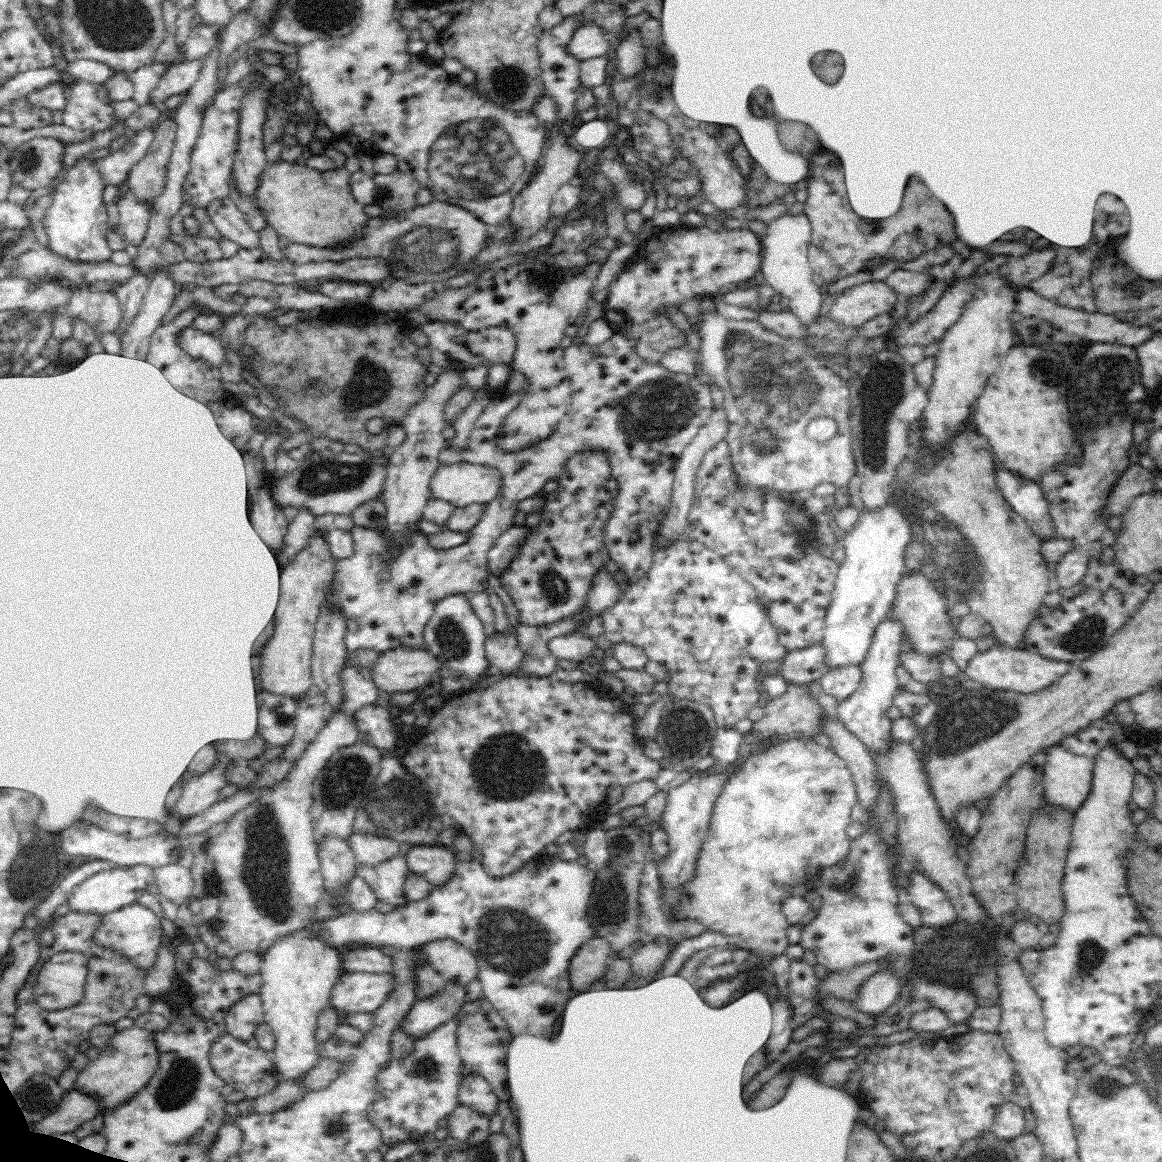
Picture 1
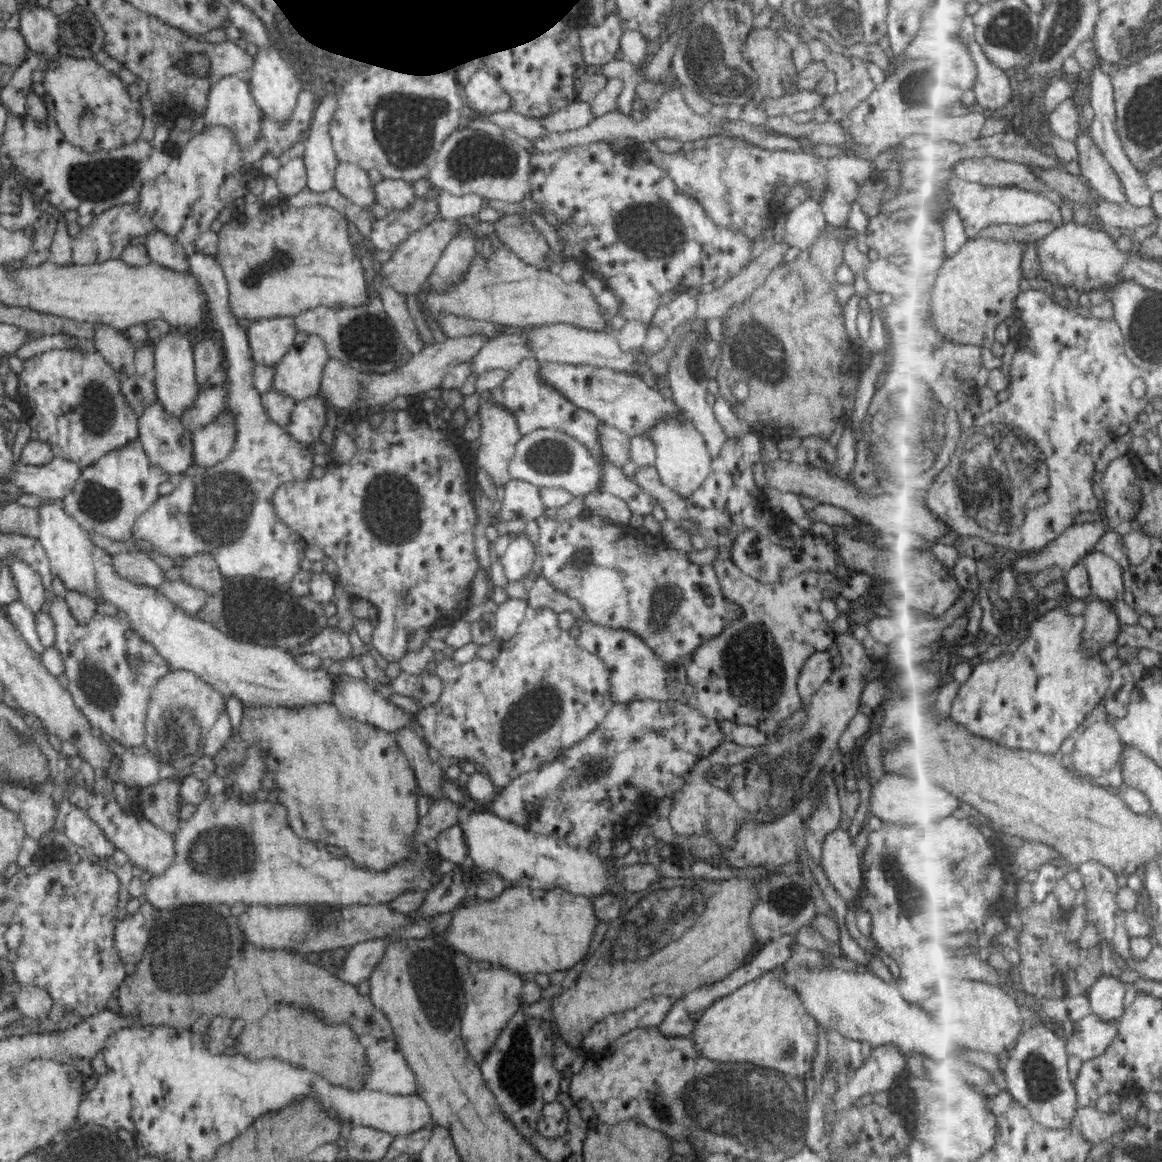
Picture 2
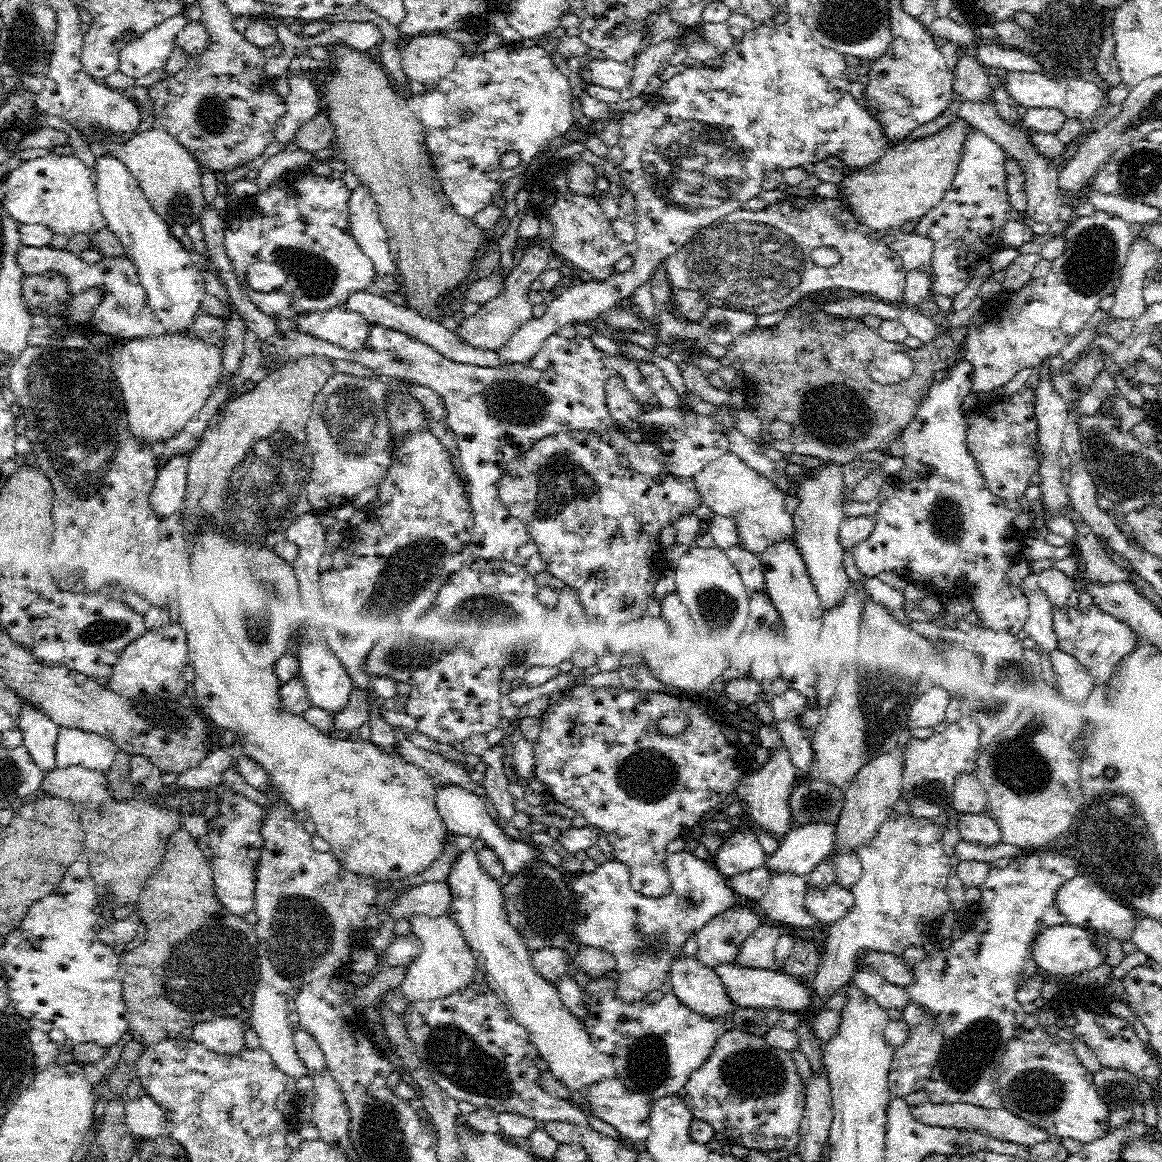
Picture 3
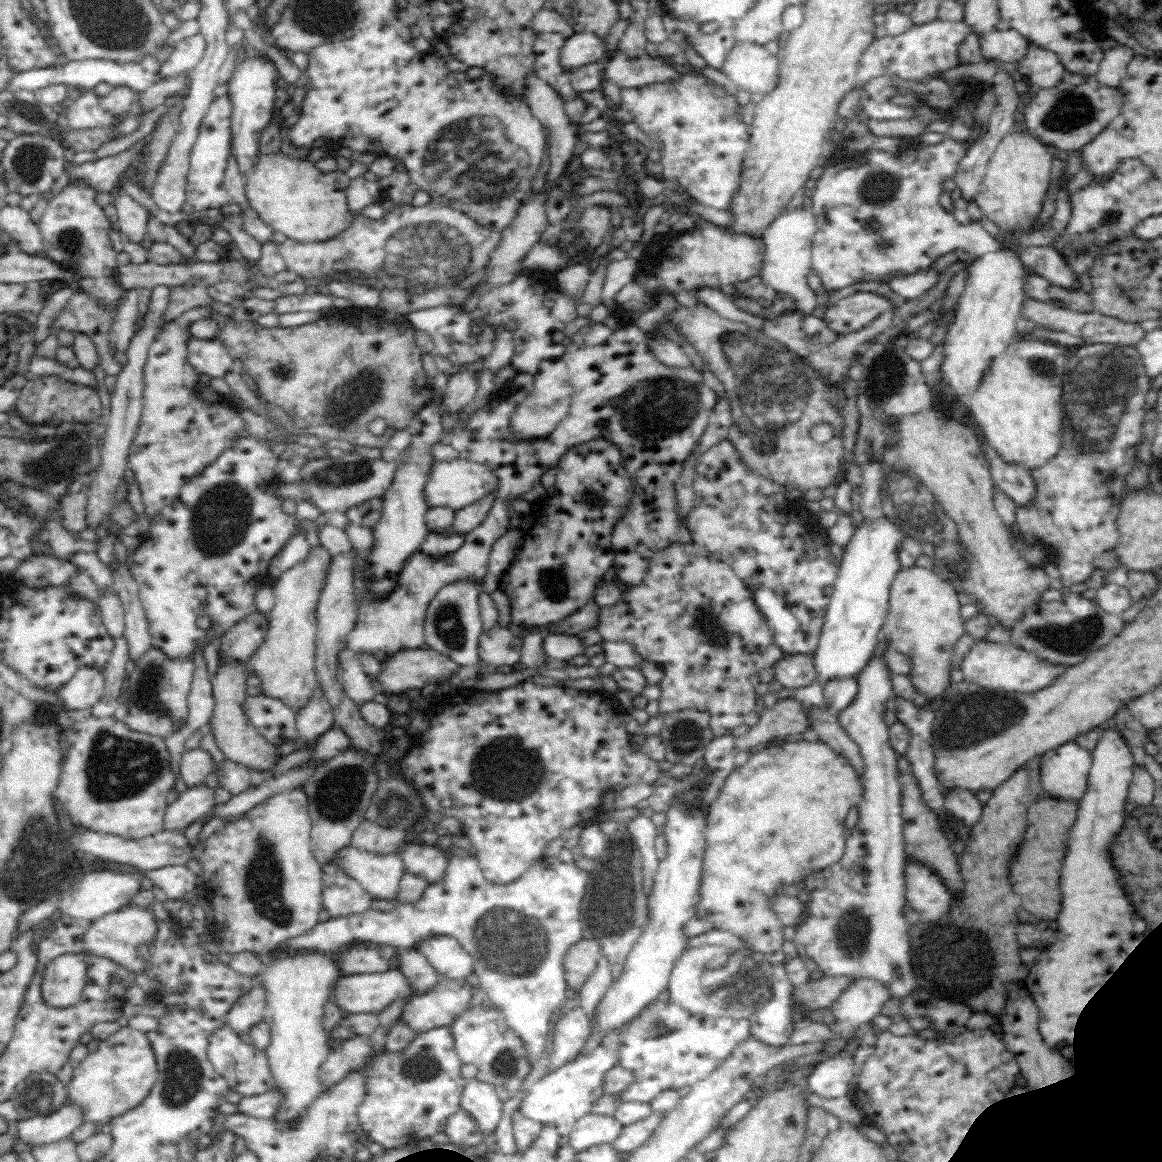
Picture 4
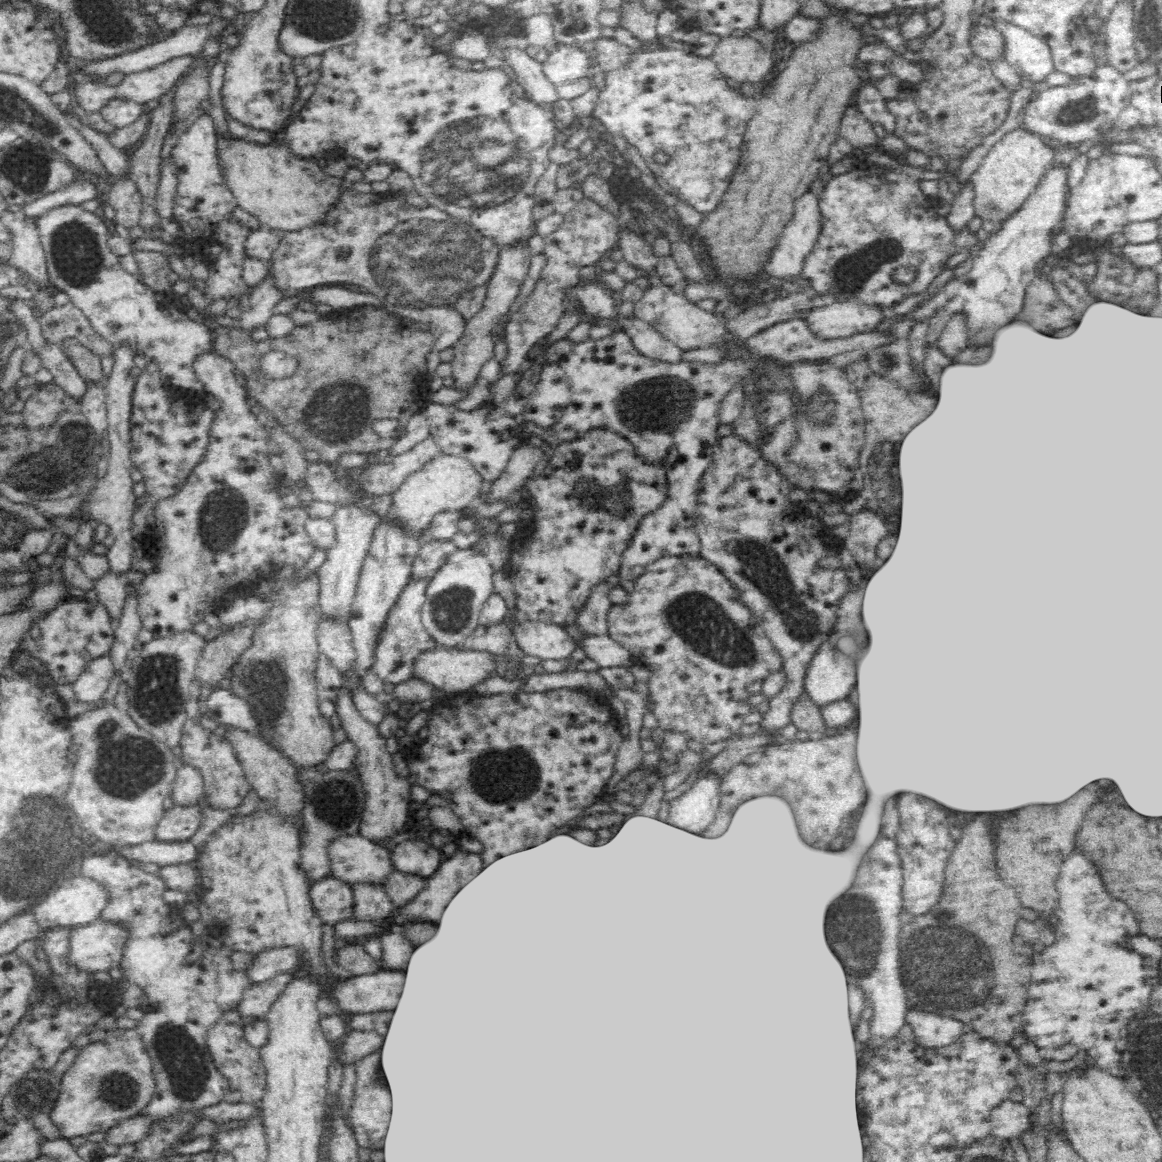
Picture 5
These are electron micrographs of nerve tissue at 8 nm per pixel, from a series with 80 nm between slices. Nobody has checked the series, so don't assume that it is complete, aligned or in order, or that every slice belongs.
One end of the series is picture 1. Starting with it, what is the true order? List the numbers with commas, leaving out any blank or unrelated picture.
1, 4, 2, 5, 3

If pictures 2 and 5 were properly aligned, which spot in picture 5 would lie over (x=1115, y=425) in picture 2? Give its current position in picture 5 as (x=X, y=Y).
(x=421, y=50)

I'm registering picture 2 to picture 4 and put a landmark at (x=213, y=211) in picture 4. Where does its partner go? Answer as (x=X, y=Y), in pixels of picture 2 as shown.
(x=958, y=214)

